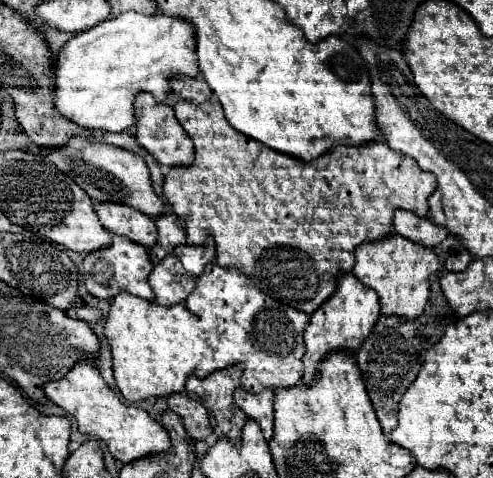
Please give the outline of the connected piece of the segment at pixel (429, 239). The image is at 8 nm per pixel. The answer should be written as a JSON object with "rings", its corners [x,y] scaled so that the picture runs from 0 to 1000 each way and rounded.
{"rings":[[[799,444],[799,485],[864,519],[884,519],[909,494],[901,477],[888,477],[868,456],[848,456],[836,444]]]}

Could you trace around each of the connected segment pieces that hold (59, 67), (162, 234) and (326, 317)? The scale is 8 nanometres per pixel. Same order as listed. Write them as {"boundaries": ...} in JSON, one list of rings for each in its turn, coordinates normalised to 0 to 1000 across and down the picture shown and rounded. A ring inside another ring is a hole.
{"boundaries":[[[[256,25],[239,38],[223,38],[174,67],[154,71],[130,92],[114,134],[114,226],[138,251],[154,255],[166,268],[183,272],[223,272],[247,276],[276,259],[272,243],[272,205],[284,192],[304,192],[320,213],[337,213],[337,201],[349,192],[349,159],[394,159],[402,163],[406,142],[398,126],[398,63],[381,42],[365,42],[337,29],[284,29]]],[[[337,448],[316,456],[320,473],[320,510],[304,523],[304,544],[320,552],[333,536],[341,536],[357,515],[377,510],[377,469],[365,460],[361,473],[361,452],[357,448]]],[[[694,573],[686,586],[686,607],[682,615],[661,628],[633,661],[629,678],[617,695],[617,720],[621,720],[621,741],[617,741],[617,803],[629,803],[637,787],[645,782],[645,757],[653,757],[669,736],[710,736],[722,741],[742,703],[755,695],[759,678],[771,665],[771,644],[767,644],[767,615],[755,603],[734,598],[734,590],[718,586],[714,573]]]]}

